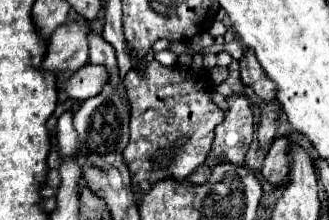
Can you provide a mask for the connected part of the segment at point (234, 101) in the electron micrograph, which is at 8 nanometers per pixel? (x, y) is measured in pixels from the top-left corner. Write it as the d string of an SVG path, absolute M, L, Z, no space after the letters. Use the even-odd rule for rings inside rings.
M232 94L226 98L226 102L228 102L228 110L224 114L224 120L216 126L214 146L212 146L204 166L200 166L192 174L192 178L190 178L192 182L194 180L198 184L206 182L212 166L222 160L228 160L234 164L244 162L244 156L246 156L248 146L254 136L254 116L252 116L248 100L244 96Z

